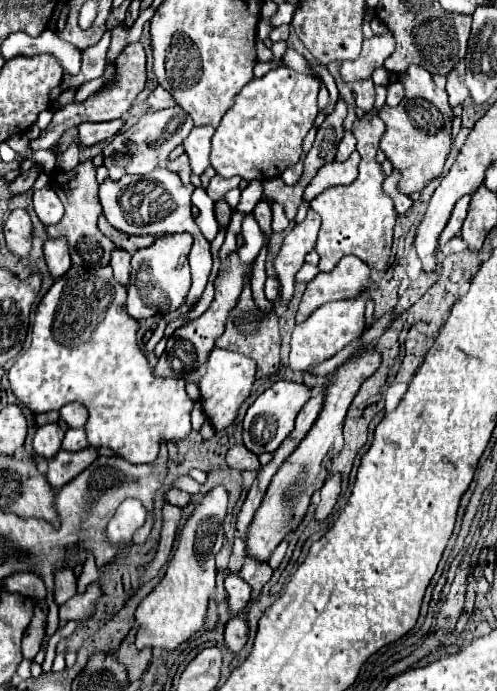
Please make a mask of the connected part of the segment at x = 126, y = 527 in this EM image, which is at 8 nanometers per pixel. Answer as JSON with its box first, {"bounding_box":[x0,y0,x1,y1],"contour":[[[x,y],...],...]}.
{"bounding_box":[106,498,146,552],"contour":[[[128,498],[118,506],[116,514],[112,516],[112,520],[106,528],[106,534],[108,534],[110,542],[120,544],[122,552],[126,552],[130,548],[130,540],[132,540],[134,532],[144,524],[144,520],[146,520],[146,510],[144,510],[142,502]]]}

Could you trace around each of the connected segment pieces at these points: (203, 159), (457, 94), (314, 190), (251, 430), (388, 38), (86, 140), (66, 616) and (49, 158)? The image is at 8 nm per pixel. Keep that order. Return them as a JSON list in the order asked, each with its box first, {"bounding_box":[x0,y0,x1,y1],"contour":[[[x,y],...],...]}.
[{"bounding_box":[184,126,214,176],"contour":[[[212,126],[192,128],[190,136],[184,140],[184,150],[190,156],[190,166],[196,176],[200,176],[210,166],[210,138],[214,134]]]},{"bounding_box":[446,64,468,108],"contour":[[[464,64],[456,66],[456,68],[448,74],[446,90],[448,90],[448,96],[450,96],[450,106],[452,106],[452,108],[454,108],[454,106],[460,106],[460,104],[466,100],[466,96],[468,96],[468,88],[466,88],[466,84],[464,84],[464,76],[466,76]]]},{"bounding_box":[304,152,360,202],"contour":[[[354,152],[346,162],[330,162],[326,166],[322,166],[318,170],[318,174],[314,176],[314,180],[308,184],[308,188],[304,190],[304,202],[314,200],[318,194],[322,194],[322,190],[330,188],[330,186],[338,186],[338,184],[352,184],[358,176],[358,162],[360,156]]]},{"bounding_box":[244,380,310,454],"contour":[[[278,380],[274,382],[264,394],[256,398],[256,402],[248,408],[246,418],[244,418],[244,446],[254,452],[254,454],[264,454],[264,452],[274,452],[282,440],[292,432],[294,420],[302,406],[310,400],[310,388],[298,382],[288,382],[288,380]]]},{"bounding_box":[342,34,396,82],"contour":[[[376,34],[370,40],[364,40],[362,52],[356,60],[352,62],[342,62],[342,80],[344,82],[356,82],[356,80],[364,80],[370,78],[372,72],[376,68],[380,68],[384,64],[384,60],[394,52],[396,42],[394,36],[388,34]]]},{"bounding_box":[78,120,124,146],"contour":[[[110,120],[110,122],[102,122],[102,124],[80,124],[78,126],[78,132],[80,132],[80,144],[84,146],[92,146],[92,144],[98,144],[102,140],[108,140],[112,138],[120,128],[124,126],[124,120]]]},{"bounding_box":[60,582,100,624],"contour":[[[96,582],[96,584],[88,586],[86,594],[82,594],[82,596],[76,594],[74,598],[70,598],[66,604],[60,606],[60,622],[64,624],[68,620],[82,620],[82,618],[90,616],[98,596],[100,596],[100,586]]]},{"bounding_box":[28,150,56,174],"contour":[[[38,150],[38,152],[32,152],[28,158],[36,160],[38,164],[42,164],[46,174],[50,174],[52,170],[56,170],[56,158],[54,158],[54,154],[52,154],[50,150]]]}]

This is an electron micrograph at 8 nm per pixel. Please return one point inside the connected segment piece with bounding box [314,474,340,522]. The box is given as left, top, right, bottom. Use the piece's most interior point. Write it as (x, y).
(330, 490)

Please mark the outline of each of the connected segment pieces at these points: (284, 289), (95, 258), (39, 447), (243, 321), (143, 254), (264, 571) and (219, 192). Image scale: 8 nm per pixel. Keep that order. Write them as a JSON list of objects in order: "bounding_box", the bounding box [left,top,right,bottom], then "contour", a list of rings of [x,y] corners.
[{"bounding_box":[274,208,320,304],"contour":[[[310,208],[304,222],[296,224],[284,238],[284,244],[274,260],[274,272],[280,282],[280,302],[290,304],[294,296],[294,276],[304,264],[304,256],[314,250],[320,230],[320,218]]]},{"bounding_box":[46,162,114,268],"contour":[[[82,162],[78,164],[74,170],[70,172],[62,172],[56,170],[50,186],[54,188],[54,192],[58,194],[58,198],[62,200],[66,214],[64,218],[56,224],[56,226],[48,226],[46,232],[50,238],[66,238],[70,244],[70,256],[72,262],[76,266],[86,266],[86,268],[102,268],[106,264],[110,264],[110,252],[114,250],[114,244],[110,242],[110,238],[106,238],[98,226],[98,212],[102,212],[102,206],[98,202],[98,182],[96,182],[96,168],[92,166],[92,162]]]},{"bounding_box":[32,424,64,458],"contour":[[[46,424],[36,430],[32,446],[38,456],[54,458],[62,448],[62,438],[64,438],[64,430],[58,424]]]},{"bounding_box":[216,286,280,378],"contour":[[[250,286],[244,288],[240,302],[236,304],[236,308],[230,312],[230,318],[226,322],[226,330],[224,334],[216,340],[218,348],[226,348],[226,350],[234,350],[240,352],[248,358],[252,358],[256,362],[256,378],[262,376],[272,376],[278,366],[280,366],[280,332],[278,332],[278,316],[272,314],[264,314],[256,308],[254,300],[252,300],[252,292]]]},{"bounding_box":[128,234,192,320],"contour":[[[190,234],[158,236],[152,246],[140,248],[132,254],[132,274],[128,282],[128,314],[136,320],[152,318],[156,314],[170,314],[178,310],[190,290],[188,254],[192,248]]]},{"bounding_box":[240,558,272,602],"contour":[[[246,558],[246,564],[240,570],[240,574],[242,574],[244,582],[248,582],[248,586],[252,588],[250,602],[254,602],[254,600],[258,600],[258,596],[262,592],[262,586],[272,578],[272,568],[268,564],[260,564],[252,558]]]},{"bounding_box":[208,176,240,202],"contour":[[[214,176],[212,180],[210,180],[210,186],[208,186],[208,196],[216,202],[216,200],[220,200],[228,190],[232,190],[232,188],[236,188],[240,184],[240,178],[238,176],[232,176],[232,178],[222,178],[222,176]]]}]

